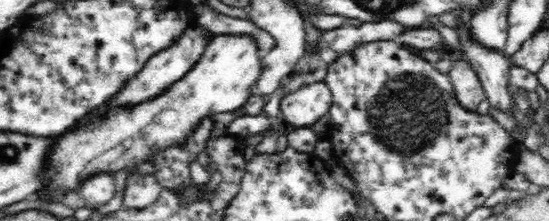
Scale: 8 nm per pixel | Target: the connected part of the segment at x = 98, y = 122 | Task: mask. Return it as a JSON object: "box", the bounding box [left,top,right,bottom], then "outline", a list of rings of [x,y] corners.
{"box":[33,35,261,204],"outline":[[[216,35],[212,39],[198,62],[159,93],[133,103],[99,107],[64,134],[53,137],[43,152],[40,170],[35,174],[39,182],[39,187],[33,190],[36,202],[52,204],[54,200],[62,200],[64,196],[68,198],[74,192],[79,193],[82,184],[98,174],[113,175],[120,170],[133,170],[144,162],[152,163],[152,160],[158,158],[164,150],[184,148],[204,118],[240,109],[250,97],[251,86],[256,85],[261,71],[257,44],[247,35]]]}

